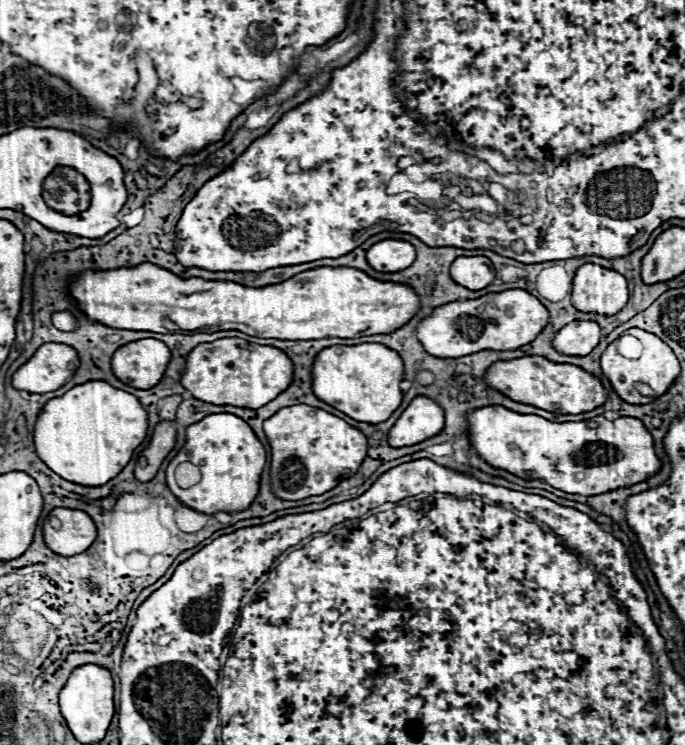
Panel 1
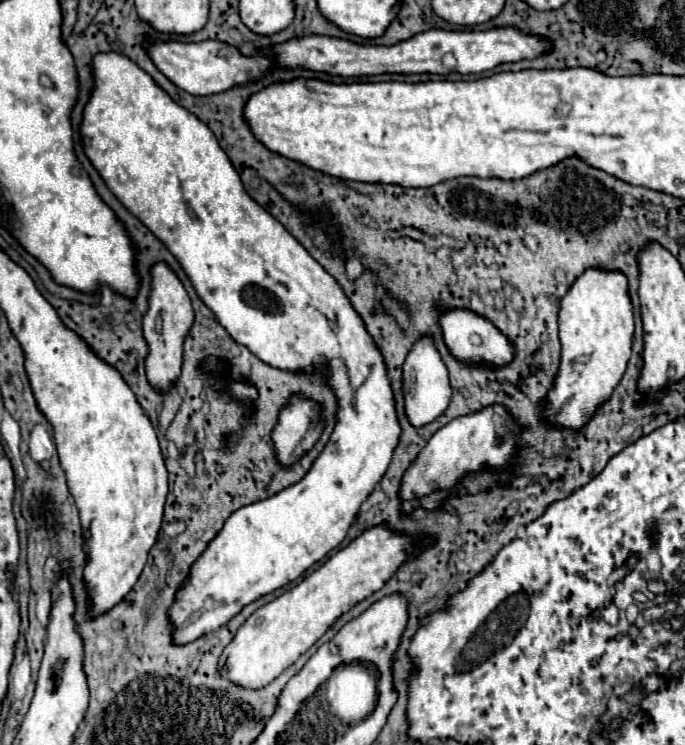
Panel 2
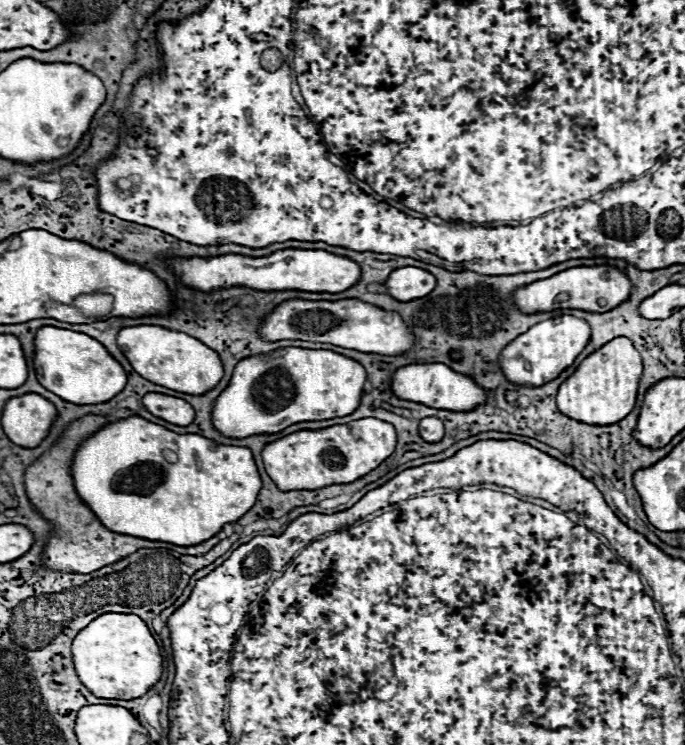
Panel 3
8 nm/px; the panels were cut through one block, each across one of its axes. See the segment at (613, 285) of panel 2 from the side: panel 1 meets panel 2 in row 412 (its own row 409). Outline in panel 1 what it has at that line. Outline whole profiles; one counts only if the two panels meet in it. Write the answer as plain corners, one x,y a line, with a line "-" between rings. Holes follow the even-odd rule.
522,356
494,362
484,374
484,382
504,396
554,414
582,414
606,402
606,390
598,378
574,364
558,364
544,356

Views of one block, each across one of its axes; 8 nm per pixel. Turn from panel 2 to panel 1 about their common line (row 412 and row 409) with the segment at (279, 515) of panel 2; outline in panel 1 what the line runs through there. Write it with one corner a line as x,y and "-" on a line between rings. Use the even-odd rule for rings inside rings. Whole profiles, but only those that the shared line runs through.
358,344
358,346
330,346
324,348
312,366
314,394
344,412
346,416
364,422
380,424
392,416
402,402
400,382
404,380
404,364
396,350
384,344

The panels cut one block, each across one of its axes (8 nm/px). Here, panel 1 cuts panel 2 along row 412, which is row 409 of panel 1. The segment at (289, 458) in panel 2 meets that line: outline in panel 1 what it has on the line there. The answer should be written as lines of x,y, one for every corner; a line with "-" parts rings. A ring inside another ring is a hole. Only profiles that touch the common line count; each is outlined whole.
296,404
280,408
274,416
264,420
264,432
272,448
270,488
280,500
320,496
354,476
366,458
366,436
342,418
314,406

